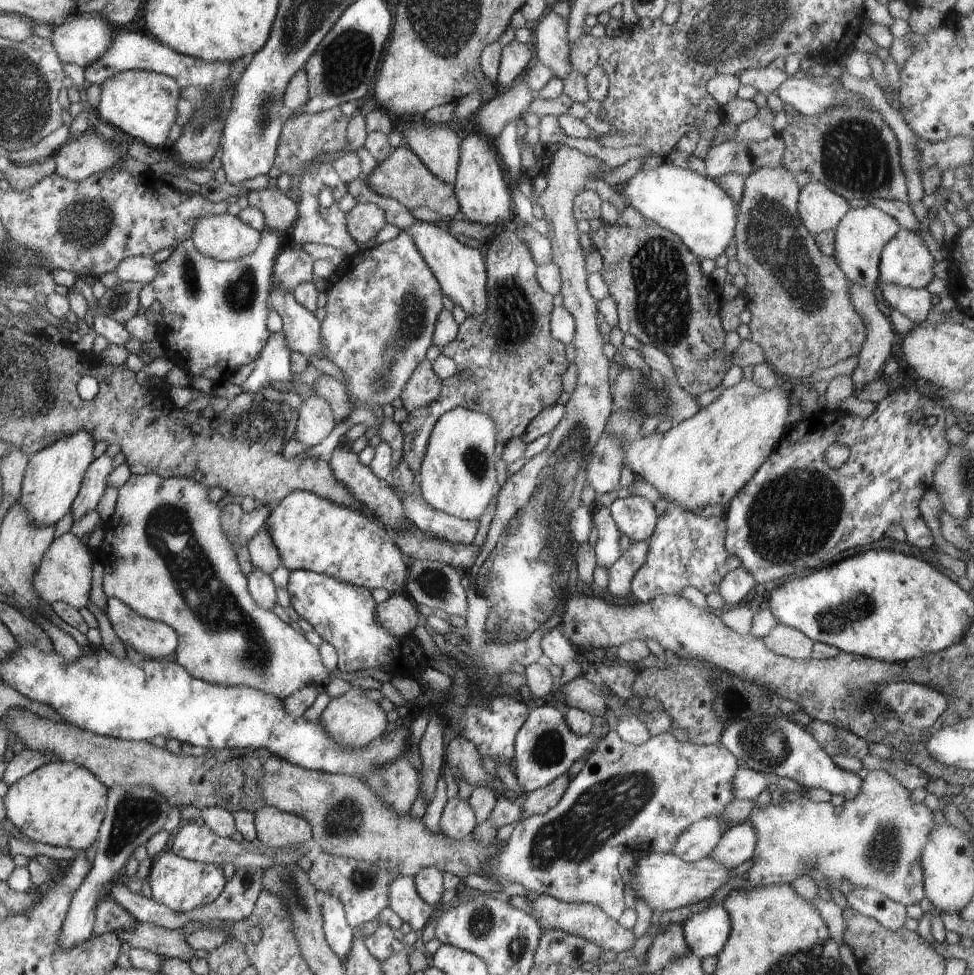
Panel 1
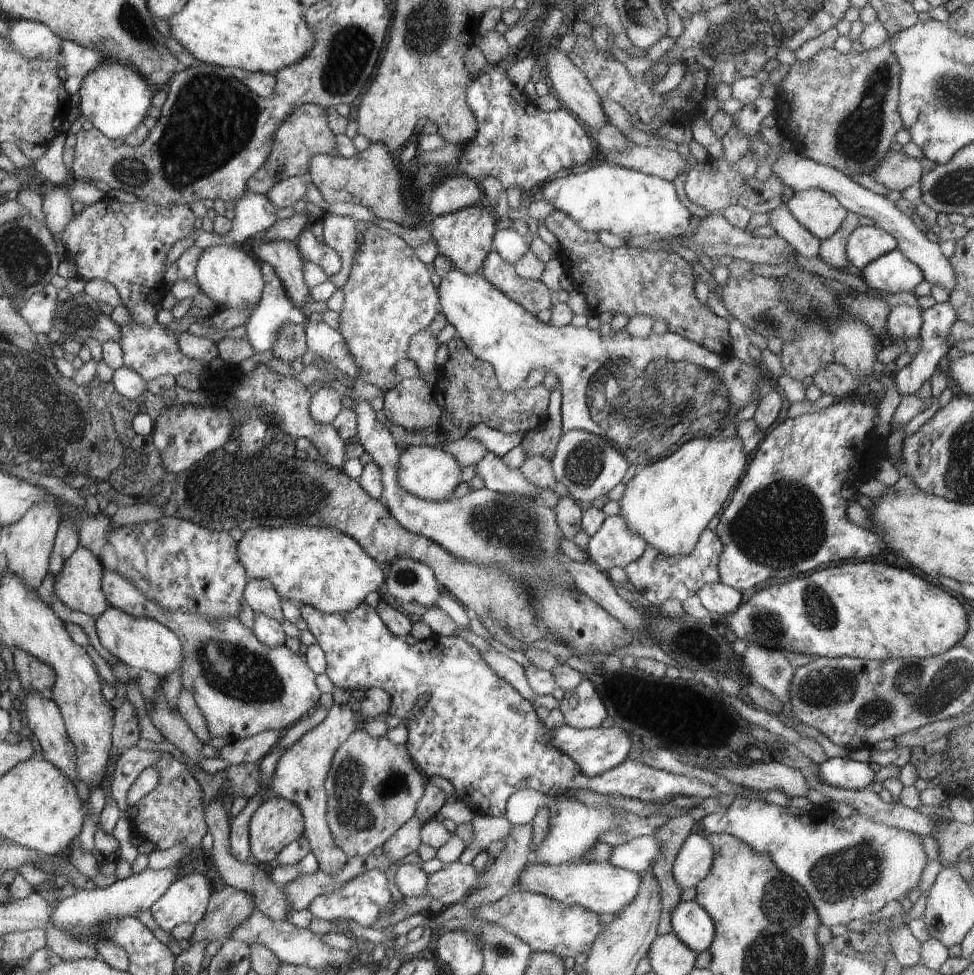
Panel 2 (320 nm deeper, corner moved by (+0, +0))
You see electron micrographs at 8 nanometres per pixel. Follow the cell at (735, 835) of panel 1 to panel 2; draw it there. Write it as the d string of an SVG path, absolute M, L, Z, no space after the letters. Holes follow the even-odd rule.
M691 834L678 852L672 876L684 889L696 887L698 882L708 876L714 862L714 848L708 838Z

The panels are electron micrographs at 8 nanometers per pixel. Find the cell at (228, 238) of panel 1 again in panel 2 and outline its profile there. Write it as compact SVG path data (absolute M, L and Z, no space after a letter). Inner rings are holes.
M216 244L210 248L204 248L202 256L198 258L194 277L206 296L212 296L220 308L250 308L250 312L258 307L262 292L265 289L265 278L262 277L261 262L258 262L246 254L238 246Z

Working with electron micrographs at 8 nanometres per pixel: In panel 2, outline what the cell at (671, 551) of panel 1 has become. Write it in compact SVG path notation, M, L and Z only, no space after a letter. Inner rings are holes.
M706 528L700 534L696 548L686 556L664 556L648 544L644 554L638 560L630 562L624 570L636 591L654 607L660 608L669 598L676 598L682 603L690 594L700 592L706 584L717 583L720 580L718 562L722 548L722 542L716 532Z

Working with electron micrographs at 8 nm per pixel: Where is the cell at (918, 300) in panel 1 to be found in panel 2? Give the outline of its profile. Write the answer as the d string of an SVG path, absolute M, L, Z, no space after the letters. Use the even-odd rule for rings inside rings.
M900 304L890 310L887 317L887 333L894 338L907 340L921 333L922 310L907 304Z

